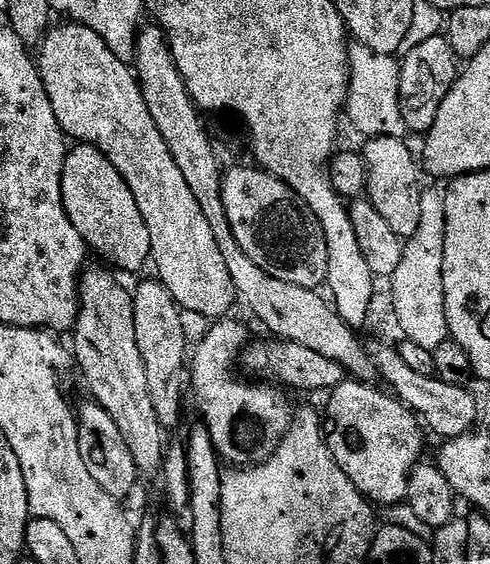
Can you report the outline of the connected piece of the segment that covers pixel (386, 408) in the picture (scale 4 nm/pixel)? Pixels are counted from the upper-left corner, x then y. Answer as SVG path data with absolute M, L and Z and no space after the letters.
M343 380L340 385L329 391L327 398L330 399L326 402L324 418L328 423L330 452L339 468L346 473L348 480L360 491L363 498L374 504L383 502L384 505L390 506L393 502L401 503L405 499L410 469L417 466L423 457L424 430L413 410L407 409L398 398L386 394L373 390L370 384L362 380Z

